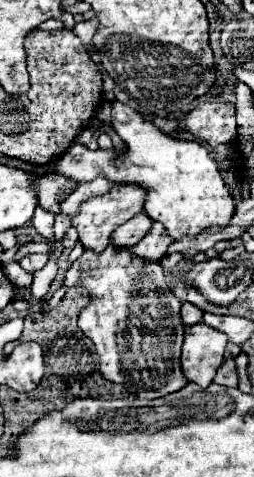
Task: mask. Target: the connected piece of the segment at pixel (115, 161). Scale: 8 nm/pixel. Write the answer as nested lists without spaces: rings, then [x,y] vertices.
[[[113,101],[113,129],[121,137],[125,153],[119,153],[115,147],[89,151],[83,145],[75,143],[55,165],[55,173],[71,177],[81,183],[93,181],[97,175],[103,175],[113,185],[131,183],[147,189],[143,205],[145,213],[153,221],[163,223],[173,239],[197,235],[211,225],[225,227],[229,223],[235,211],[235,199],[231,197],[219,173],[217,161],[213,159],[213,155],[205,145],[197,141],[183,141],[169,137],[141,113],[117,101]]]

